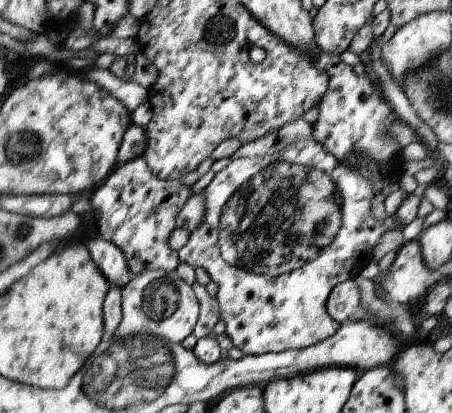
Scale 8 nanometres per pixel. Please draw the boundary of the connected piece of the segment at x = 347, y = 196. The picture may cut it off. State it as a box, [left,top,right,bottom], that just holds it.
[179,138,395,355]

